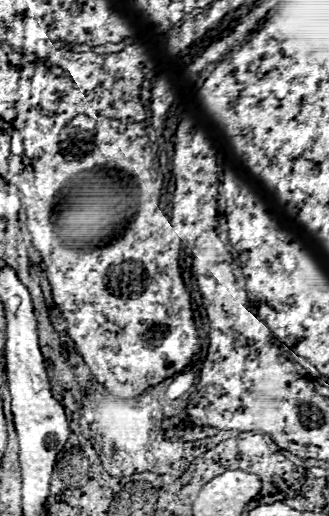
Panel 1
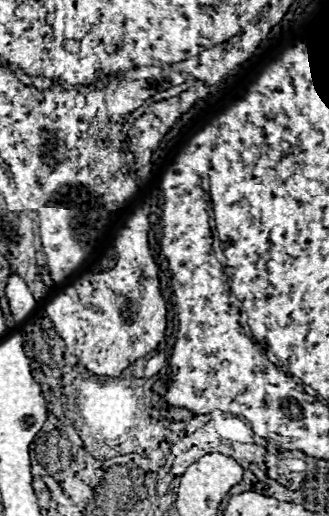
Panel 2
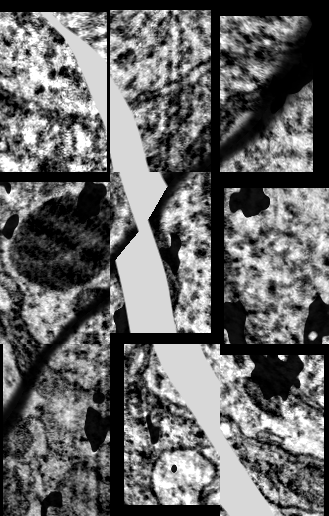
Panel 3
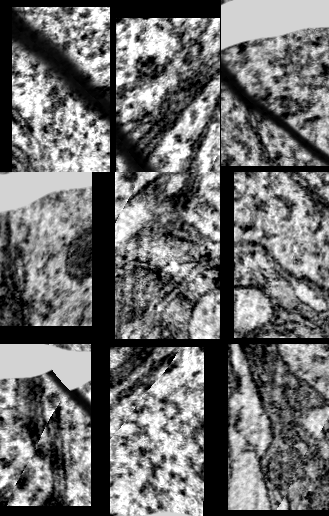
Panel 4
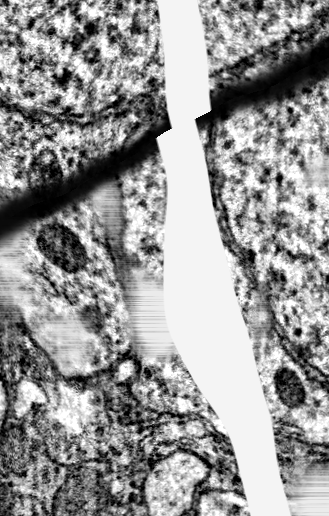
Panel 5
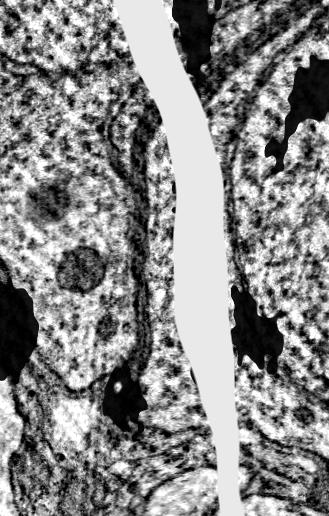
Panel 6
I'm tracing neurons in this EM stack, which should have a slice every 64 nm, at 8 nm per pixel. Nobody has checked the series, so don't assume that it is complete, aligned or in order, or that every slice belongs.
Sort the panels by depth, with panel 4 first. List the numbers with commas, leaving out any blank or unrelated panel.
4, 6, 2, 1, 5, 3

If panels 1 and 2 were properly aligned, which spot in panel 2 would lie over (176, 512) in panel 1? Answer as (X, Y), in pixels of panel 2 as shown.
(161, 496)

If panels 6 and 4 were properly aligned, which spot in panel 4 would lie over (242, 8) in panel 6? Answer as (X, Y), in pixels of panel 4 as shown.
(201, 39)

